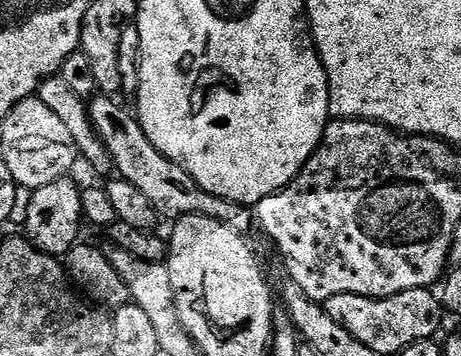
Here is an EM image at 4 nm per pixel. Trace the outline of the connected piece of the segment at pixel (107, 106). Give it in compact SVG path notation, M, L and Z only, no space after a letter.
M111 97L92 98L89 114L118 178L137 185L137 189L141 189L141 193L145 193L146 199L153 204L153 209L157 209L160 216L167 218L168 215L168 220L174 221L183 215L204 215L213 217L240 233L247 233L251 223L253 227L252 212L244 204L231 203L228 199L210 195L205 189L201 189L201 185L197 185L197 181L193 181L193 177L189 177L189 173L185 173L181 165L169 161L169 157L162 155L153 145L153 141L145 137L138 118L115 102L119 101Z

